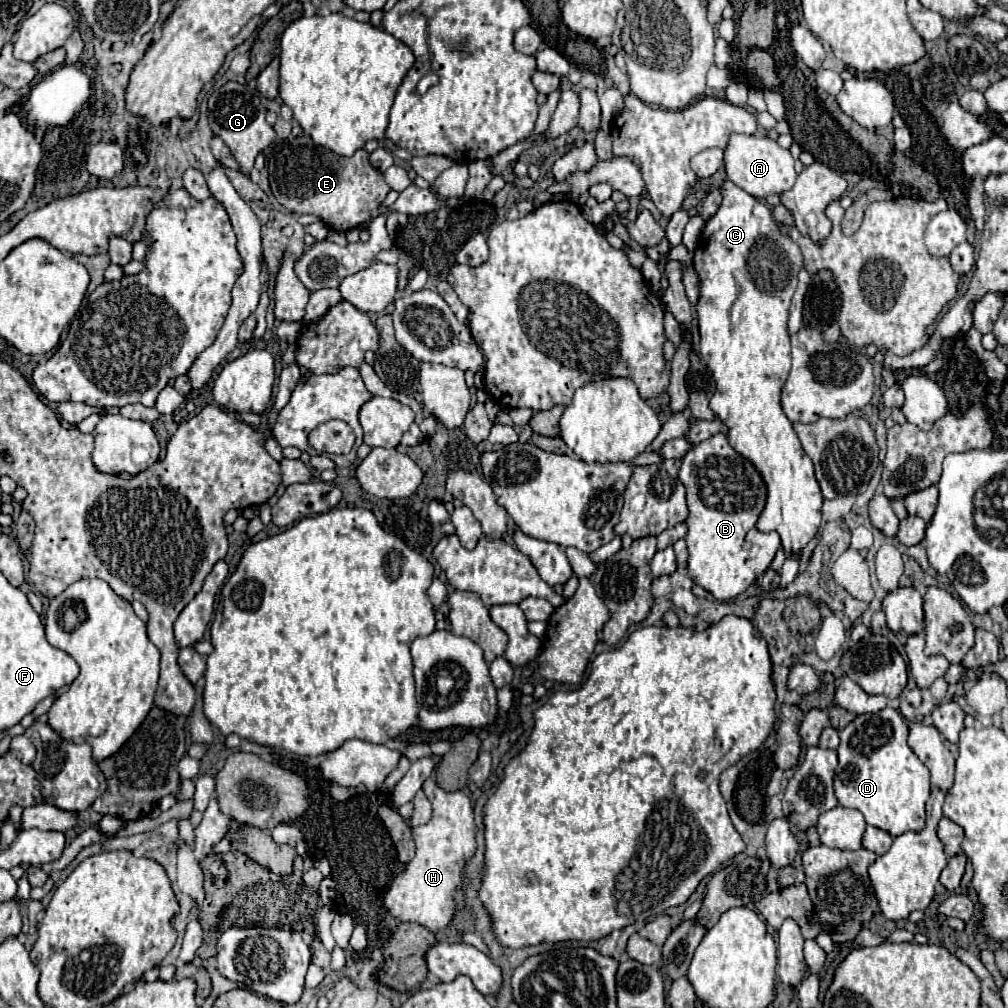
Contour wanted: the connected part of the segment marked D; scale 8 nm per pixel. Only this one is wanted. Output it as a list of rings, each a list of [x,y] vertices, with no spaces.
[[[884,708],[878,714],[856,716],[856,720],[840,732],[840,764],[834,776],[834,790],[840,806],[860,810],[866,824],[894,838],[908,830],[920,832],[924,828],[924,804],[930,796],[930,772],[910,750],[906,738],[906,722],[898,710]]]

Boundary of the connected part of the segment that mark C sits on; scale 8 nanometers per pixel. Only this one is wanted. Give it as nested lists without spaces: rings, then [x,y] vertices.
[[[728,180],[724,182],[722,194],[722,206],[706,222],[694,256],[694,270],[700,278],[700,298],[696,304],[700,358],[712,370],[716,382],[710,410],[728,428],[726,436],[730,446],[742,458],[750,460],[766,482],[766,506],[756,522],[756,528],[760,532],[778,532],[786,556],[796,556],[802,554],[808,542],[816,536],[820,526],[820,508],[824,502],[820,486],[814,478],[814,466],[808,454],[802,450],[792,422],[786,418],[780,406],[780,392],[790,372],[790,300],[798,284],[798,270],[804,262],[798,246],[788,236],[778,232],[780,224],[774,222],[770,206],[746,194]]]

